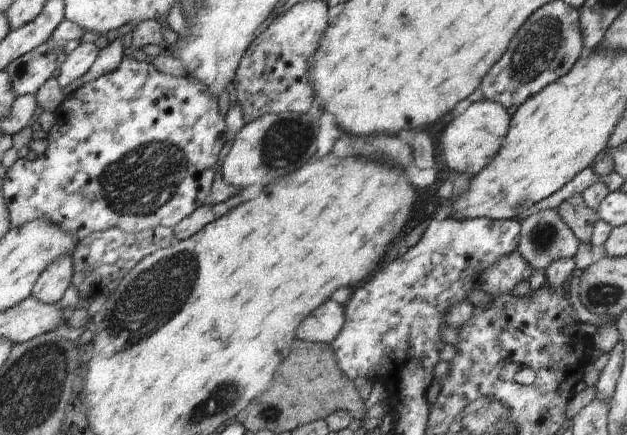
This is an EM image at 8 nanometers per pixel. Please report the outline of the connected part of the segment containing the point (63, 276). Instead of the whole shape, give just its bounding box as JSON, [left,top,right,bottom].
[30,254,74,304]

